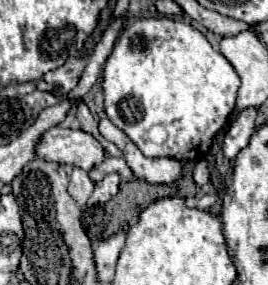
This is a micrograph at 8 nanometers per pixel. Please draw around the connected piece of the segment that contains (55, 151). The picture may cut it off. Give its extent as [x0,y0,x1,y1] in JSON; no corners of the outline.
[36,126,106,170]

